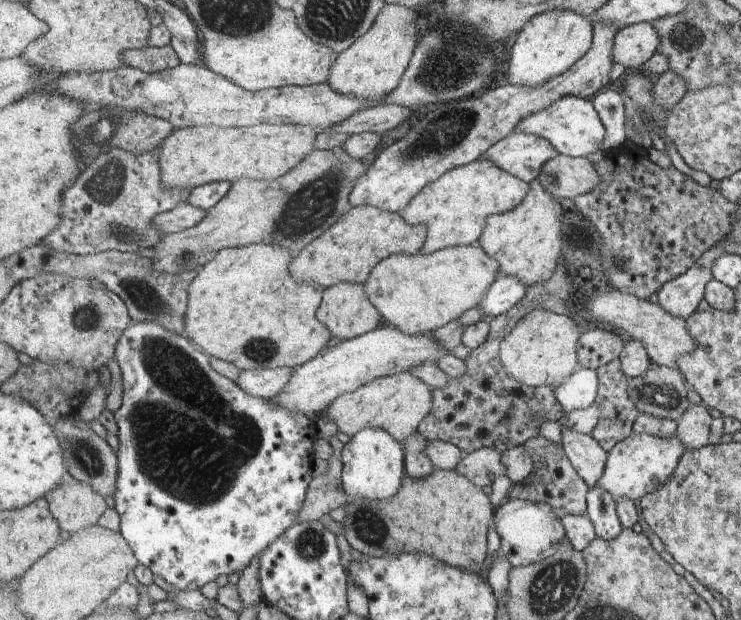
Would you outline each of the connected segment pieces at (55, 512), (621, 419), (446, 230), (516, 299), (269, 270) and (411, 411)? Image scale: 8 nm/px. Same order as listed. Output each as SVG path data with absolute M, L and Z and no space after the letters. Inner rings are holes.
M71 475L63 479L62 483L55 490L49 491L45 497L49 501L52 515L59 521L62 530L66 530L70 535L97 525L108 509L107 500L102 494L90 484L78 481Z
M615 359L609 364L597 370L600 387L595 402L602 406L602 415L597 428L592 435L601 443L601 446L609 452L619 442L629 438L634 433L634 424L640 415L640 410L630 397L630 377L623 370L622 361Z
M483 157L454 168L428 184L402 214L408 223L423 224L427 228L428 235L421 253L431 254L447 247L477 244L490 216L517 208L529 191L530 183Z
M499 276L479 307L484 310L484 316L489 316L491 320L500 314L508 313L516 304L519 304L525 298L528 288L529 286L518 276Z
M269 243L231 247L219 251L203 268L189 288L187 332L195 345L210 356L236 364L243 369L295 369L329 346L330 328L318 319L325 288L317 282L297 280L289 270L291 250Z
M411 371L379 377L358 388L355 392L341 395L331 403L326 414L337 424L338 430L353 437L366 428L382 428L390 432L400 443L417 432L422 420L434 407L434 388L425 384Z

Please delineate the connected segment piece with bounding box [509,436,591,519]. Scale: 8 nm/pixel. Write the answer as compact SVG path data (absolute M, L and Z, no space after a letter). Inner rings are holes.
M533 437L525 445L533 458L533 472L527 480L514 483L510 487L509 498L525 499L536 503L553 504L555 512L562 519L565 515L585 515L588 512L588 492L591 487L577 472L572 462L569 462L565 450L557 443L552 443L544 437Z

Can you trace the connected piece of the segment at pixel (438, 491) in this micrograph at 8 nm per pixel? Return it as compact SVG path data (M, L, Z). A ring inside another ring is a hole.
M435 468L433 474L416 479L406 476L397 495L387 500L350 497L343 524L350 546L367 557L404 552L425 553L460 569L483 572L487 534L496 508L481 487L456 469Z

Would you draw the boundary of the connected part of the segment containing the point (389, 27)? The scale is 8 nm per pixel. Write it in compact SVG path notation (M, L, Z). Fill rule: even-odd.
M387 3L374 26L351 48L342 52L331 69L329 84L337 91L374 101L387 98L401 82L418 46L417 13L403 5Z

